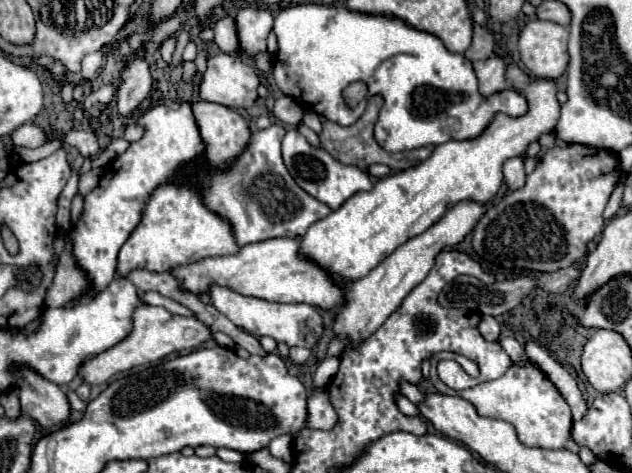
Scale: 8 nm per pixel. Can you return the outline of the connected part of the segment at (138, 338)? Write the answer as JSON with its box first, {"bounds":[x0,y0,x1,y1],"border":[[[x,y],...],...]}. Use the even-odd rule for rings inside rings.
{"bounds":[80,305,212,385],"border":[[[142,305],[134,311],[134,329],[132,329],[132,333],[122,343],[118,343],[112,349],[100,353],[98,357],[86,361],[80,369],[80,375],[84,377],[86,383],[98,385],[98,383],[108,381],[114,373],[132,369],[136,365],[144,365],[144,363],[164,359],[170,353],[178,353],[178,351],[184,351],[184,349],[190,351],[194,347],[200,347],[206,341],[212,341],[212,331],[202,321],[198,321],[196,317],[172,315],[164,307]]]}

